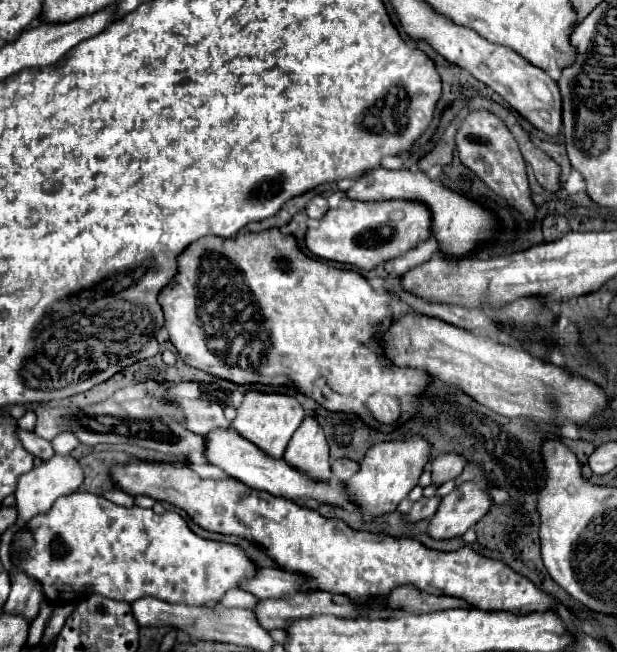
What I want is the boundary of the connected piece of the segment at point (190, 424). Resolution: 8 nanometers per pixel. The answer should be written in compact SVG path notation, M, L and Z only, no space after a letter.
M173 398L177 400L177 404L183 408L185 416L187 416L187 422L185 426L191 430L191 432L197 432L197 434L209 434L217 428L231 428L231 422L225 418L223 414L223 408L217 400L181 400L181 398Z

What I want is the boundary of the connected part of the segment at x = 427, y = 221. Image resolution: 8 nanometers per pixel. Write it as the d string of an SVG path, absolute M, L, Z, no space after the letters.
M341 198L339 208L329 210L317 226L311 226L305 236L305 246L319 258L351 264L359 270L373 270L377 264L413 250L421 240L433 234L431 210L423 202L385 200L357 202Z

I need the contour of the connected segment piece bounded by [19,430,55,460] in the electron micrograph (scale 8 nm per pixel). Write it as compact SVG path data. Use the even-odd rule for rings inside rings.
M19 430L19 440L23 442L23 446L25 446L33 456L37 456L37 458L41 458L41 460L49 460L49 458L55 454L51 442L35 436L33 432Z

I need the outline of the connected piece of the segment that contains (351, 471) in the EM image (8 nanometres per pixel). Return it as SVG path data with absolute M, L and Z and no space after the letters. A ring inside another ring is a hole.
M341 458L341 460L335 460L331 468L333 468L337 480L347 482L351 476L355 476L359 472L359 462L349 460L349 458Z

